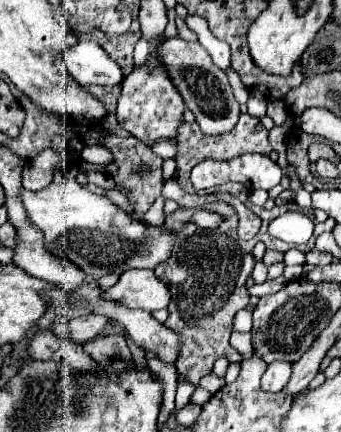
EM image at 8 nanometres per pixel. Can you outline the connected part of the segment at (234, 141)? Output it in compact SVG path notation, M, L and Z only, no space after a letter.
M247 113L241 115L241 119L239 119L239 123L235 125L233 131L229 131L225 135L219 135L219 137L207 137L207 135L203 135L197 123L183 123L179 129L181 131L179 131L179 137L177 137L179 141L177 141L177 157L175 157L175 161L177 161L175 181L185 191L193 191L193 193L195 193L195 189L193 189L193 185L189 181L189 171L197 163L201 163L205 159L233 159L233 157L237 157L237 155L241 155L245 151L265 151L265 155L269 155L273 151L271 145L269 145L269 139L267 139L269 131L261 125L261 121L257 117L251 117Z

